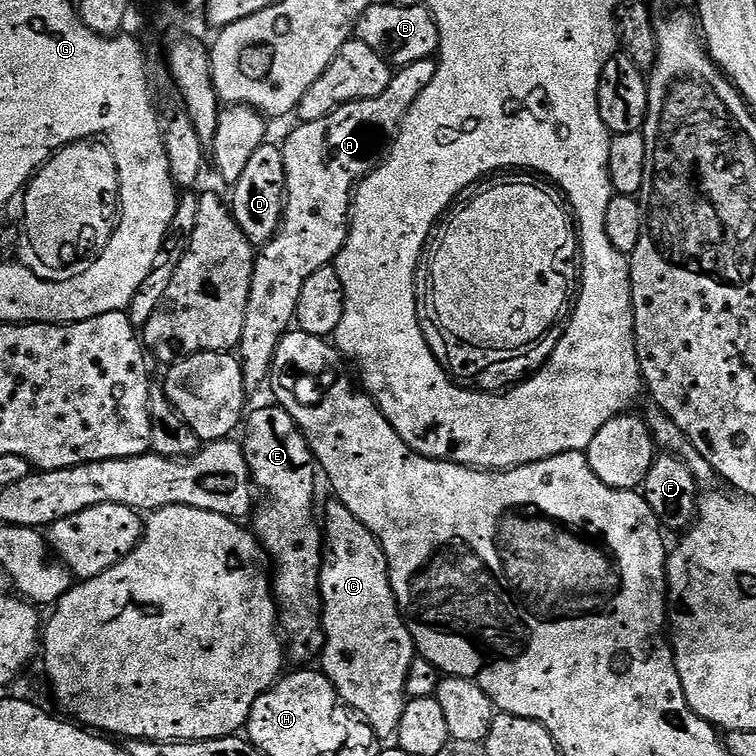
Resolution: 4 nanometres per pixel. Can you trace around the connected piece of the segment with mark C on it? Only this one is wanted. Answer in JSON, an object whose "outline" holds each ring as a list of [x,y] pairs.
{"outline":[[[332,498],[324,508],[322,516],[322,535],[326,541],[324,565],[320,568],[320,602],[324,617],[324,650],[322,671],[336,687],[336,695],[345,705],[349,704],[357,712],[359,719],[374,730],[382,742],[393,739],[402,722],[404,708],[408,704],[406,678],[410,666],[417,658],[416,644],[408,629],[394,590],[390,586],[390,574],[386,554],[374,534],[346,510],[339,500]]]}

